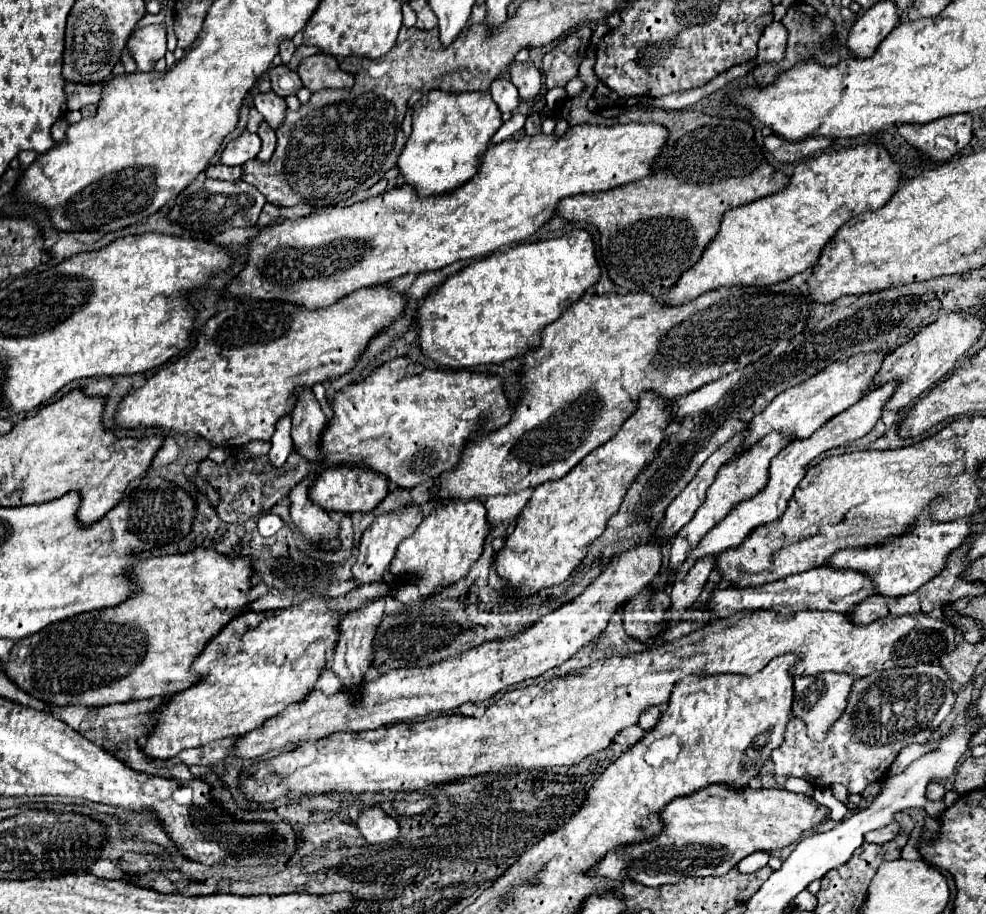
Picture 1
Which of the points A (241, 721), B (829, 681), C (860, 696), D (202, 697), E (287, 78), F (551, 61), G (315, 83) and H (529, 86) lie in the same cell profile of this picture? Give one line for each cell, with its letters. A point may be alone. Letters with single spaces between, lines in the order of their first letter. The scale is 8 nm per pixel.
A D
B
C
E
F
G
H

